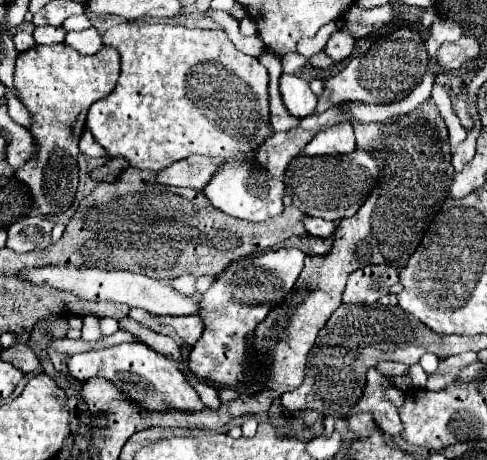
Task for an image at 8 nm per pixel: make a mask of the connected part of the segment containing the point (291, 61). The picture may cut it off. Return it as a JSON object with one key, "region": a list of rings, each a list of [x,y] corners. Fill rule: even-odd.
{"region":[[[292,52],[284,55],[282,58],[282,73],[295,73],[297,70],[302,69],[308,64],[307,59],[298,54]]]}

